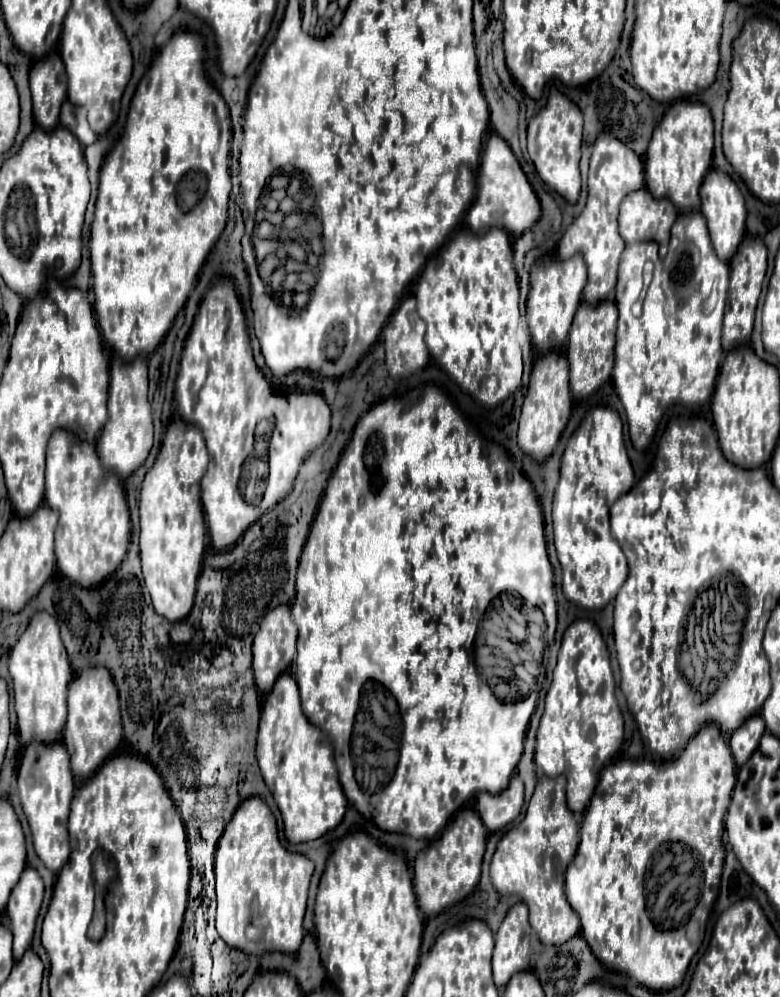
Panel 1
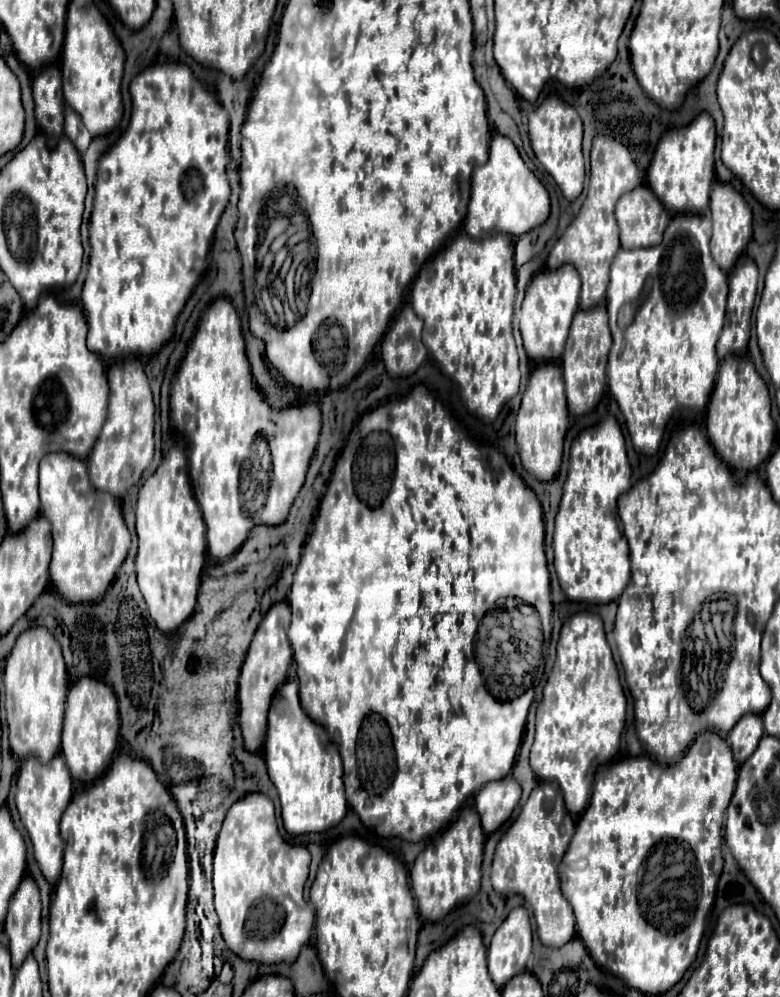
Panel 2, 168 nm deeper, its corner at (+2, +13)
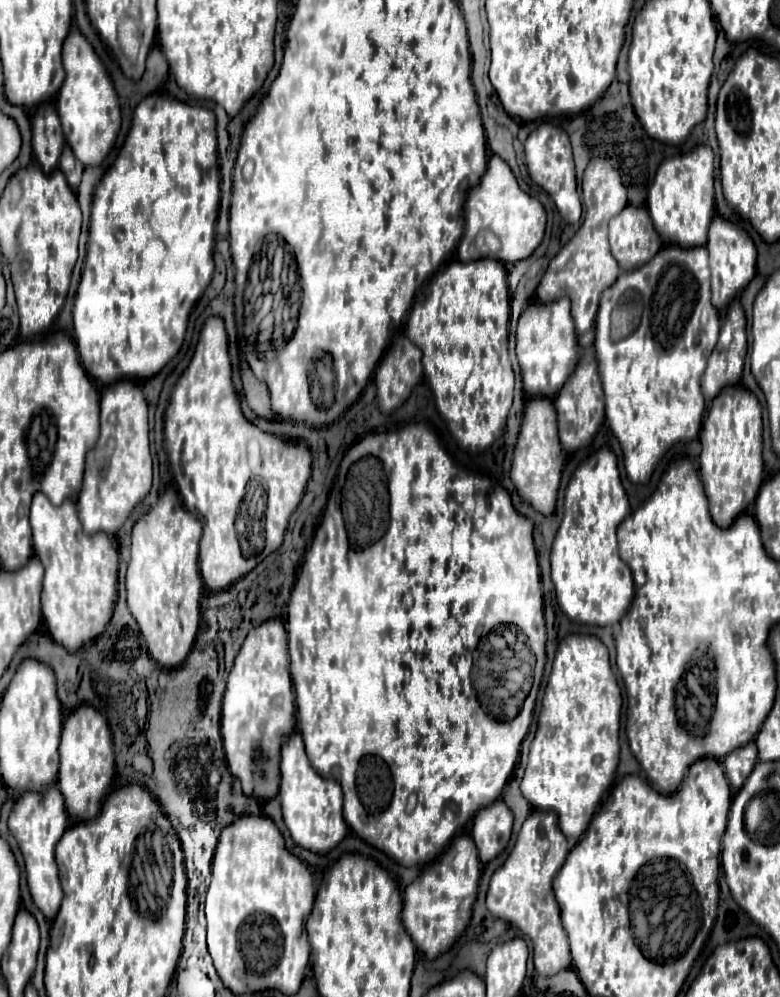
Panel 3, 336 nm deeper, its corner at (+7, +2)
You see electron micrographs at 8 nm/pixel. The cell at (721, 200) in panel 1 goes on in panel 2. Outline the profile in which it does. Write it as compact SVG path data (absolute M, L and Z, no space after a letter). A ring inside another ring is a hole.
M716 181L710 193L710 217L714 221L714 233L710 241L712 257L724 271L730 271L736 265L736 259L744 253L746 243L752 239L752 211L744 197L730 183Z

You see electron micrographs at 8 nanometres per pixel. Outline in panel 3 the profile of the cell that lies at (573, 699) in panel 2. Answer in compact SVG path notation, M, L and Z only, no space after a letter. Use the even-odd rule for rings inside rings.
M569 634L557 648L551 678L543 696L539 726L529 750L529 762L521 782L521 794L533 808L557 814L557 824L571 844L577 844L593 814L611 790L619 762L619 712L621 688L611 670L607 646L597 636Z

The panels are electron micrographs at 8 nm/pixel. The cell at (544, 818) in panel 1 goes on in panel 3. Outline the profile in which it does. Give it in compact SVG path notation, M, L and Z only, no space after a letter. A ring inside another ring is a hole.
M533 810L525 820L515 848L507 856L505 864L495 870L489 892L487 892L487 908L493 916L517 926L523 934L527 934L533 942L533 960L535 970L547 978L571 966L571 950L569 940L563 930L559 918L559 906L553 894L553 878L563 866L569 854L569 844L559 826L555 824L555 816L551 812Z

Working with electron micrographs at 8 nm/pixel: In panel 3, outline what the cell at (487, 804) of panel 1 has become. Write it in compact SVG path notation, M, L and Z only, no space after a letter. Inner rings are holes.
M497 800L495 804L491 804L491 808L483 808L483 812L475 816L473 840L483 864L491 862L505 850L511 838L511 826L513 814L503 800Z

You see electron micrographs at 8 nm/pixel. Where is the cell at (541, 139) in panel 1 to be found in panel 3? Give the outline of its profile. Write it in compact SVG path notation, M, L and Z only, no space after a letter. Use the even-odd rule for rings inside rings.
M541 124L531 136L525 140L525 164L529 170L529 176L533 182L537 182L541 188L549 192L553 198L559 214L563 220L573 226L581 218L581 200L577 194L577 182L575 182L575 166L573 166L573 156L571 156L571 144L569 136L565 130L551 126L551 124Z

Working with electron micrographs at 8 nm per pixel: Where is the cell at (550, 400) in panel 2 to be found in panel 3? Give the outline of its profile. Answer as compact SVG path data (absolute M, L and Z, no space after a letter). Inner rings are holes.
M529 400L525 406L525 416L519 432L519 440L513 454L511 480L517 488L517 494L543 516L551 516L555 512L557 490L561 482L567 453L559 448L559 436L555 428L555 408L551 400Z

